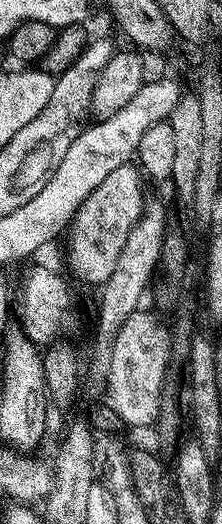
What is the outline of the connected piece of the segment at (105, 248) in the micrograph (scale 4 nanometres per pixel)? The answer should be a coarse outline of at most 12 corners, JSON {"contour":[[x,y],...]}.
{"contour":[[113,169],[69,227],[71,267],[102,285],[143,215],[142,170]]}

